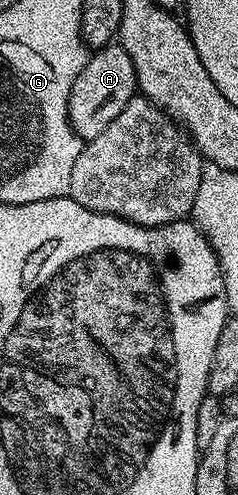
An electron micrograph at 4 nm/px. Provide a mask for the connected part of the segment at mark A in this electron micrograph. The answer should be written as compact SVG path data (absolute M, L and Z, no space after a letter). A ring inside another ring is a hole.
M112 41L106 47L98 48L88 58L87 64L81 69L77 81L73 81L73 87L67 98L67 119L71 127L80 139L86 141L97 137L129 101L136 98L135 70L133 61L118 42Z

